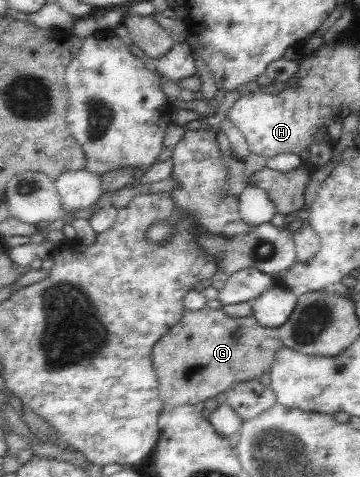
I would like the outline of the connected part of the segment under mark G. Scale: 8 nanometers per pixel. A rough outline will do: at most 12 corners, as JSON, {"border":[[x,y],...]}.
{"border":[[186,311],[152,350],[162,412],[270,374],[277,328]]}

